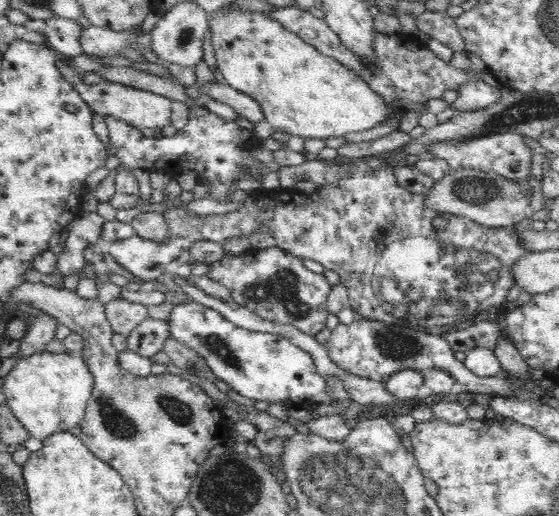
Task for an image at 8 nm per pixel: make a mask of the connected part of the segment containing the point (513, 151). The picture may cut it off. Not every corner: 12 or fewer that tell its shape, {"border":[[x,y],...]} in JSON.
{"border":[[523,134],[437,143],[451,171],[473,168],[507,181],[529,177],[535,153]]}

